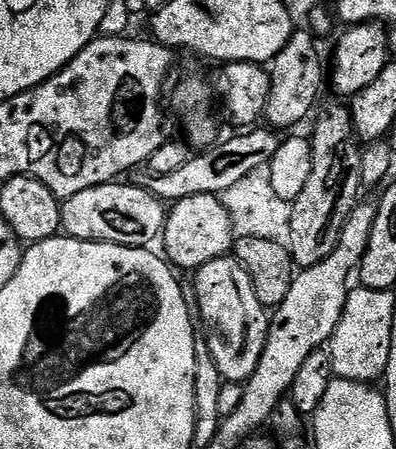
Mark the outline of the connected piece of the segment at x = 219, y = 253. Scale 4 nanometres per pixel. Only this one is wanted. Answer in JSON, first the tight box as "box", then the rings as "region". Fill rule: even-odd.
{"box":[162,193,234,271],"region":[[[199,193],[190,199],[175,202],[167,210],[167,221],[162,232],[163,241],[163,252],[177,270],[195,271],[206,263],[225,256],[233,248],[234,234],[232,220],[223,200],[211,193]]]}

